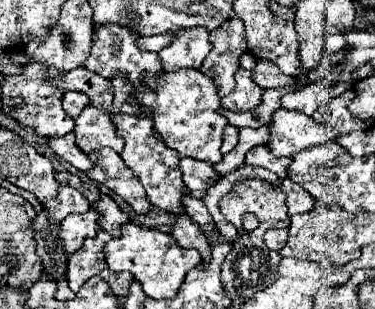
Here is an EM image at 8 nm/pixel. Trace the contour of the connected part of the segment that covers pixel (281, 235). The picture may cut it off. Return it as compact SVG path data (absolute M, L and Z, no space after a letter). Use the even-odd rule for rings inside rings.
M273 229L273 232L265 235L265 240L272 241L273 246L267 246L270 250L279 251L287 242L288 229Z

